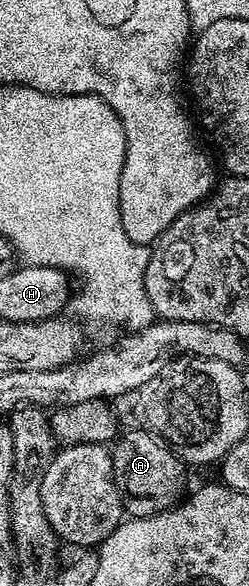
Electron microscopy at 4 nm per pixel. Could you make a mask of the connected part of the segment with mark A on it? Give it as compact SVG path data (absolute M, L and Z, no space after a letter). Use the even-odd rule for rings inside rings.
M145 428L119 433L112 443L110 455L116 488L122 497L123 511L131 518L147 518L163 514L178 505L182 494L184 463L161 438Z

